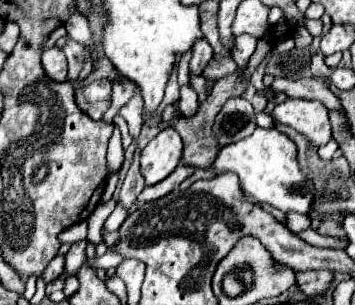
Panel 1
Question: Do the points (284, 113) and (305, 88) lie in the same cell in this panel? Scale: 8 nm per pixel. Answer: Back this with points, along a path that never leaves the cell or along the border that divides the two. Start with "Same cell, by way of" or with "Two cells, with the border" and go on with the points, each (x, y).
Two cells, with the border (288, 98), (317, 100), (323, 103), (323, 105), (325, 105), (325, 107), (328, 109), (328, 111)

